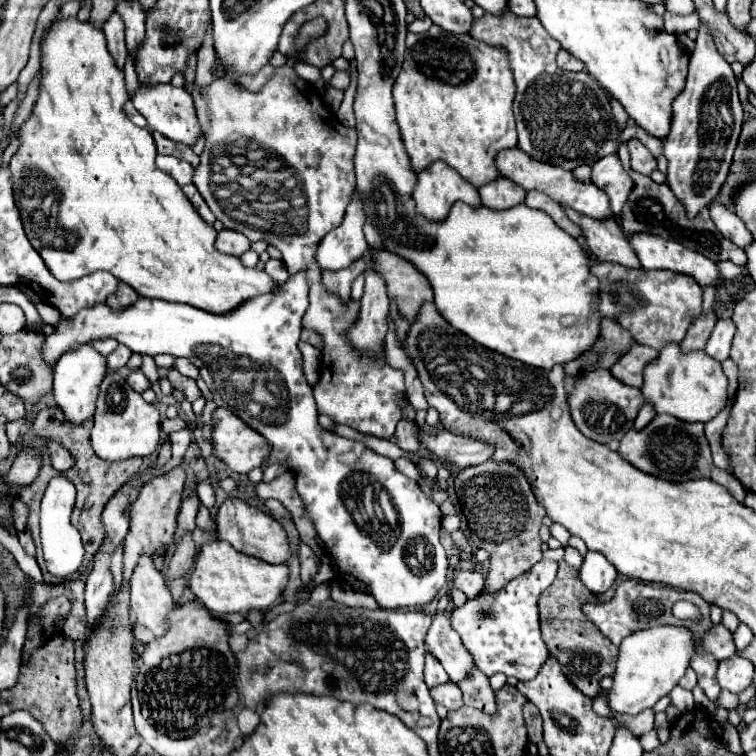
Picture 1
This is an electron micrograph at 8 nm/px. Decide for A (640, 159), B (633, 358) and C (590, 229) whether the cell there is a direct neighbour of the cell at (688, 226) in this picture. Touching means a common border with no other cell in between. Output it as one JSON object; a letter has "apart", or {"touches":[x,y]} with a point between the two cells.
{"A":{"touches":[629,163]},"B":"apart","C":{"touches":[621,227]}}

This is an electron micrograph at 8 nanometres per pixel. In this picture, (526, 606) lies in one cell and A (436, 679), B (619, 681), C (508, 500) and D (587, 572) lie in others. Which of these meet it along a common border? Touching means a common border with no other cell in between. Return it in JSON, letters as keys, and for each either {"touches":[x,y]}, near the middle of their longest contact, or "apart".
{"A":"apart","B":"apart","C":{"touches":[512,579]},"D":"apart"}

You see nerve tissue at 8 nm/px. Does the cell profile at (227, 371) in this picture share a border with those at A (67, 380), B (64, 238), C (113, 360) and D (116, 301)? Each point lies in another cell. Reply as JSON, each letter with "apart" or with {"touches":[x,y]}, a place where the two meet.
{"A":{"touches":[68,353]},"B":{"touches":[207,310]},"C":{"touches":[127,347]},"D":{"touches":[123,308]}}

